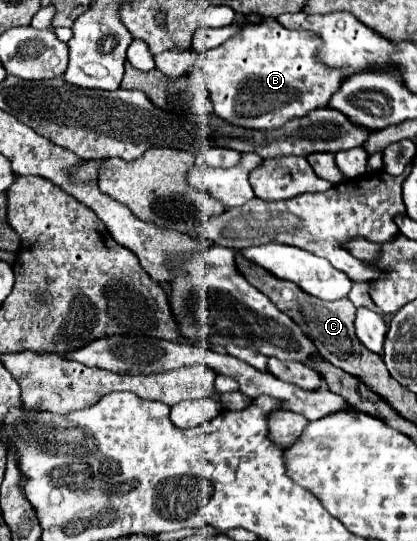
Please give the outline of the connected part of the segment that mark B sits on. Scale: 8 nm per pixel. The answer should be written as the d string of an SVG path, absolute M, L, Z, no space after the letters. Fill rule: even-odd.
M264 17L258 23L244 23L242 29L222 45L200 53L196 67L202 71L206 89L214 103L214 113L228 123L248 129L276 129L294 117L304 117L312 109L326 107L330 97L342 83L340 69L326 67L316 61L320 39L306 31L290 31L276 19Z

